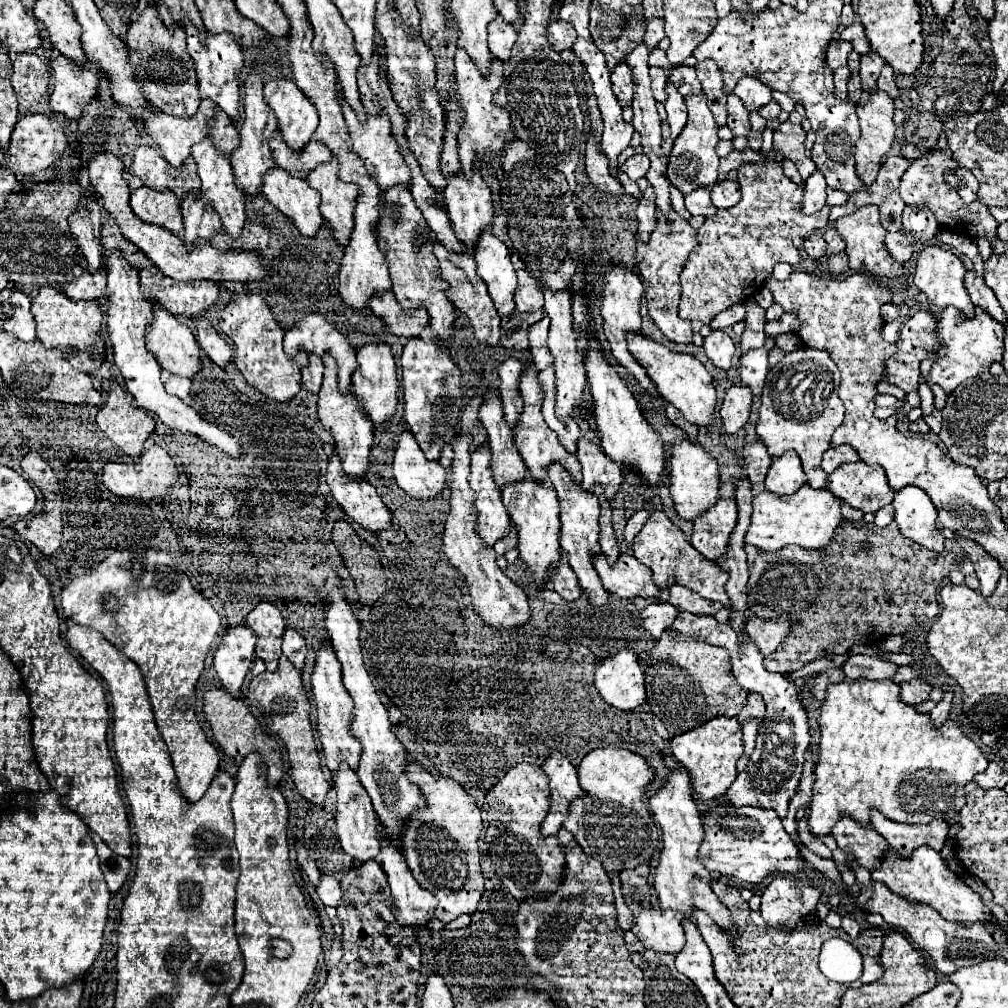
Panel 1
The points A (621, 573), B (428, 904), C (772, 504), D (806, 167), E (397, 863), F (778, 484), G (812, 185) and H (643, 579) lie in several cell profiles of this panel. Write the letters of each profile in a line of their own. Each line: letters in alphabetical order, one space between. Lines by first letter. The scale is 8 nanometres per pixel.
A H
B E
C
D
F
G

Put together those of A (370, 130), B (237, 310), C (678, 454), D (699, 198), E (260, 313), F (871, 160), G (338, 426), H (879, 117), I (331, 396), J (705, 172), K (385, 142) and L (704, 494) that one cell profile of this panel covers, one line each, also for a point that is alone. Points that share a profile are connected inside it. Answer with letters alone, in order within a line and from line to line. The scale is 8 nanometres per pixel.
A K
B E
C L
D
F H
G I
J

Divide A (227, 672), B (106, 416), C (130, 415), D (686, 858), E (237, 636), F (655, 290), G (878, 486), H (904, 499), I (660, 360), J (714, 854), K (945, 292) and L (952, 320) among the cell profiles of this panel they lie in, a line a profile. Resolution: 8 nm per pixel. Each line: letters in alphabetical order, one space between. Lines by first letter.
A E
B C
D
F
G
H
I
J
K
L

